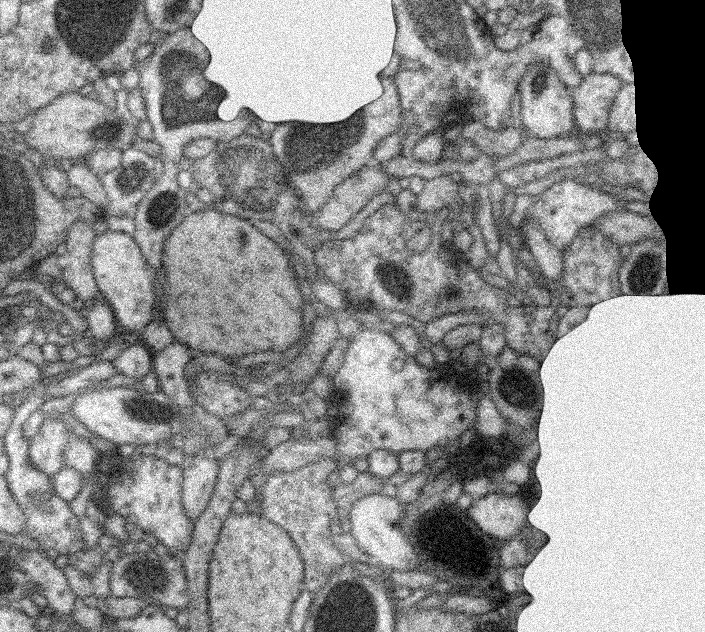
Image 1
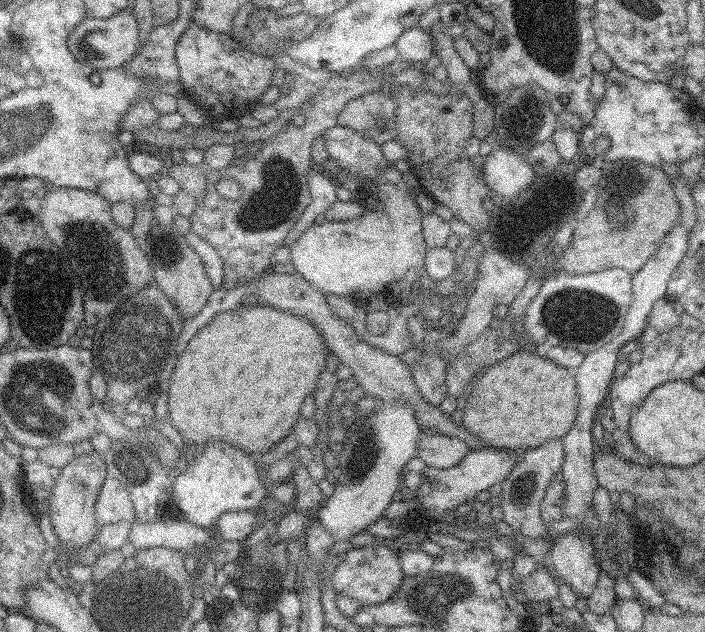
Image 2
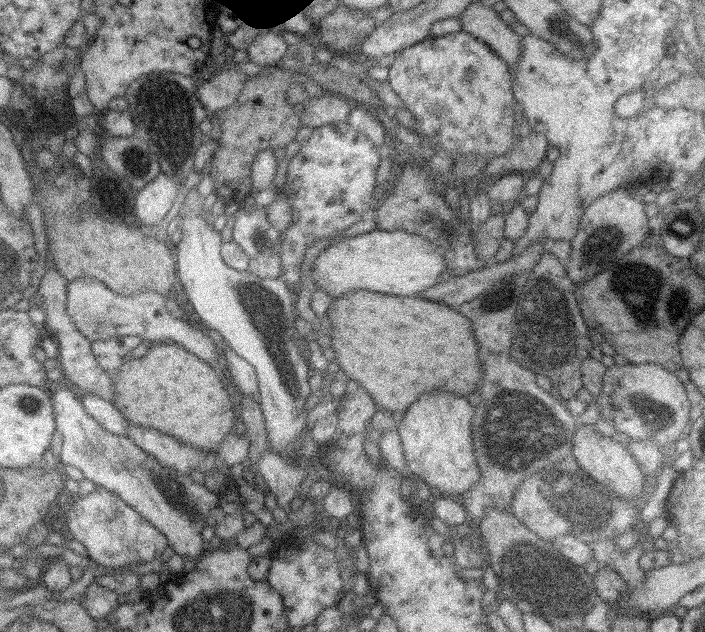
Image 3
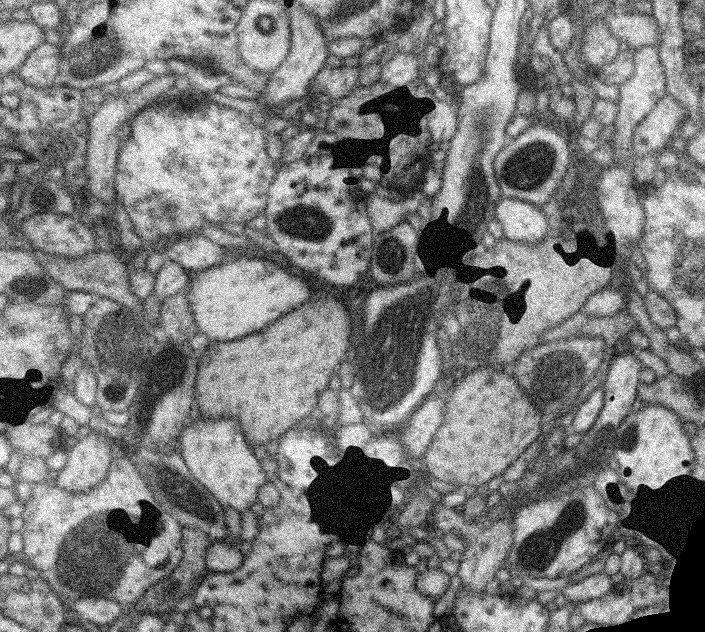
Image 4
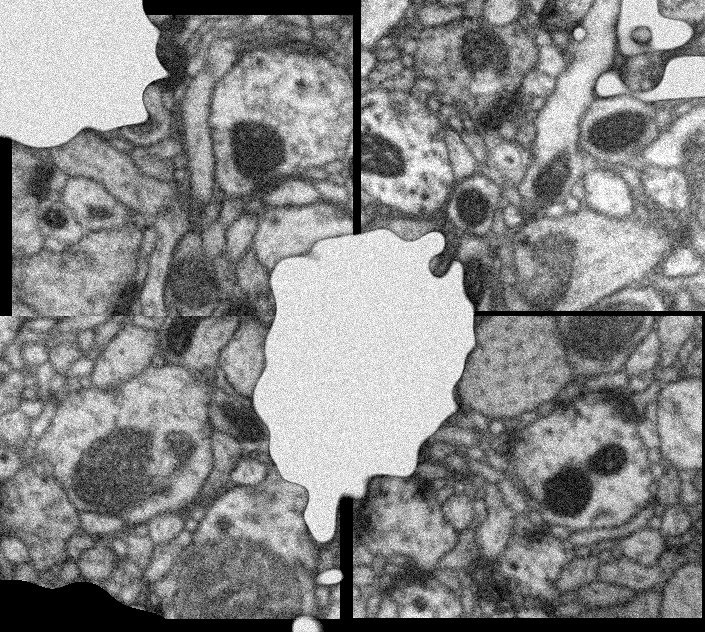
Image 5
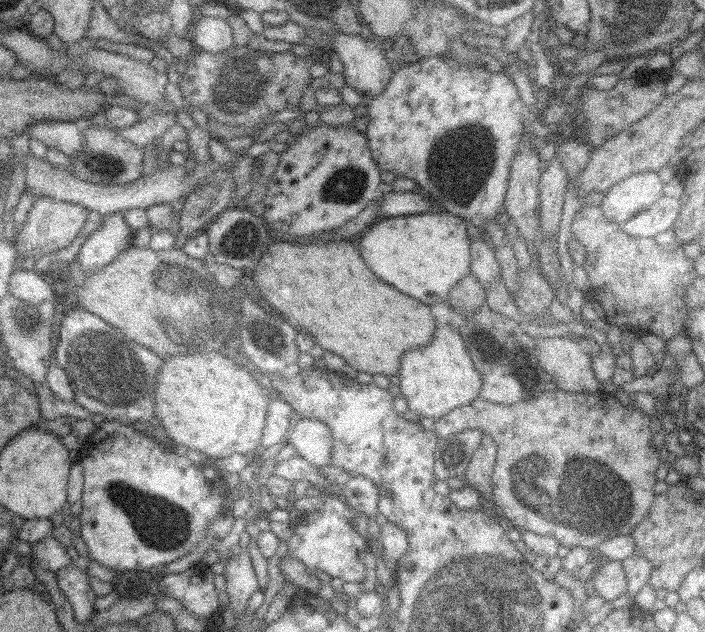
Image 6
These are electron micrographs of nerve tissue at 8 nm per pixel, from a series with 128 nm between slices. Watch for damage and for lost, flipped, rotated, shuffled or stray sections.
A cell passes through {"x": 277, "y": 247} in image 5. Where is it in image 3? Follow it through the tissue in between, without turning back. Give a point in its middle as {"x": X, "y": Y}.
{"x": 391, "y": 263}

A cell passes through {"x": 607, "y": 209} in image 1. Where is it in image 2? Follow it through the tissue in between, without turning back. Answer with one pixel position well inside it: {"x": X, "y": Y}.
{"x": 220, "y": 79}

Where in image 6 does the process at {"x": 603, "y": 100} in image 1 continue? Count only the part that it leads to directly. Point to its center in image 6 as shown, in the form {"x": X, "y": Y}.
{"x": 564, "y": 0}

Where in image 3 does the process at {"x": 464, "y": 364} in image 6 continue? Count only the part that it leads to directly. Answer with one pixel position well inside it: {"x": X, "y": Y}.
{"x": 435, "y": 438}

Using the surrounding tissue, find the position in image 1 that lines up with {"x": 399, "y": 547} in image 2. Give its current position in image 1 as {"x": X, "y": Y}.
{"x": 87, "y": 466}

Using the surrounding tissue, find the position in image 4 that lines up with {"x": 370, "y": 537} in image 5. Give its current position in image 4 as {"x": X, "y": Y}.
{"x": 347, "y": 622}

